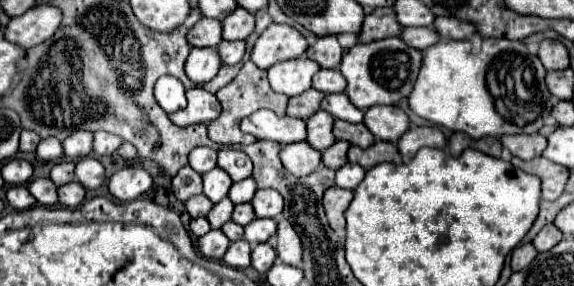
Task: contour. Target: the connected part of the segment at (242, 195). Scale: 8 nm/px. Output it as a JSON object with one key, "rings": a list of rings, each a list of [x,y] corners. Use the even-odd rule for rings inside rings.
{"rings":[[[247,178],[247,180],[241,180],[237,184],[231,186],[229,190],[229,198],[233,204],[241,204],[241,202],[251,202],[251,198],[255,196],[257,192],[257,186],[255,186],[255,180],[253,178]]]}

